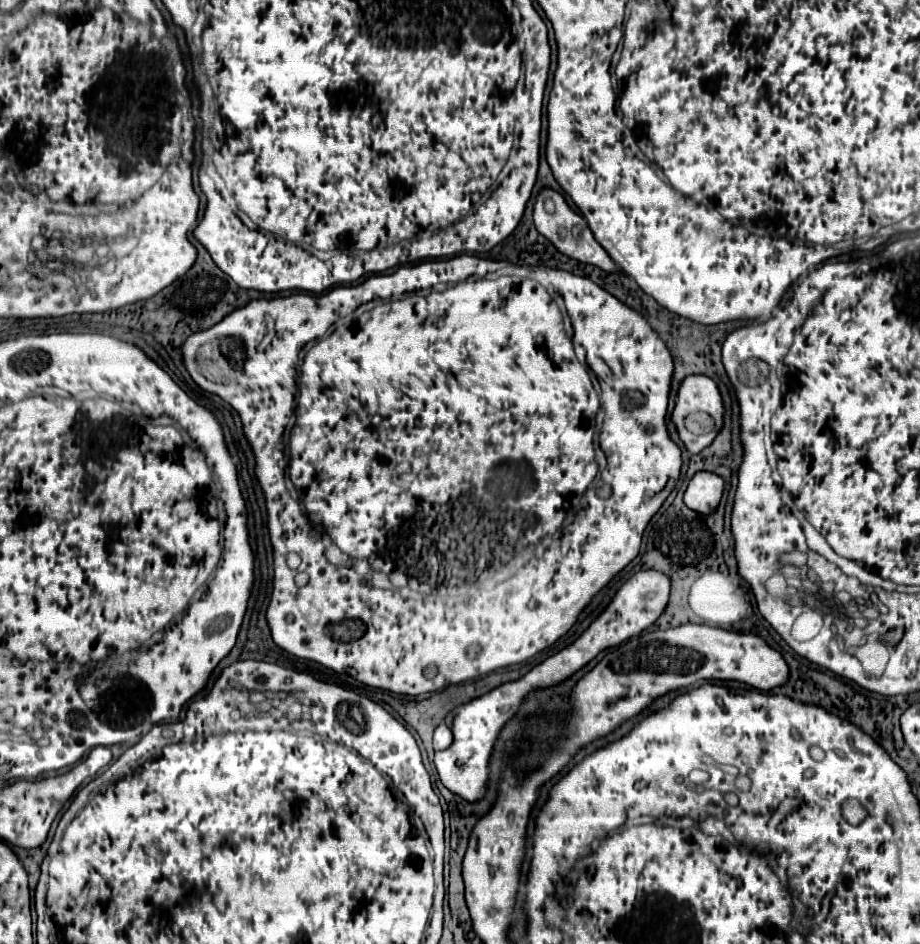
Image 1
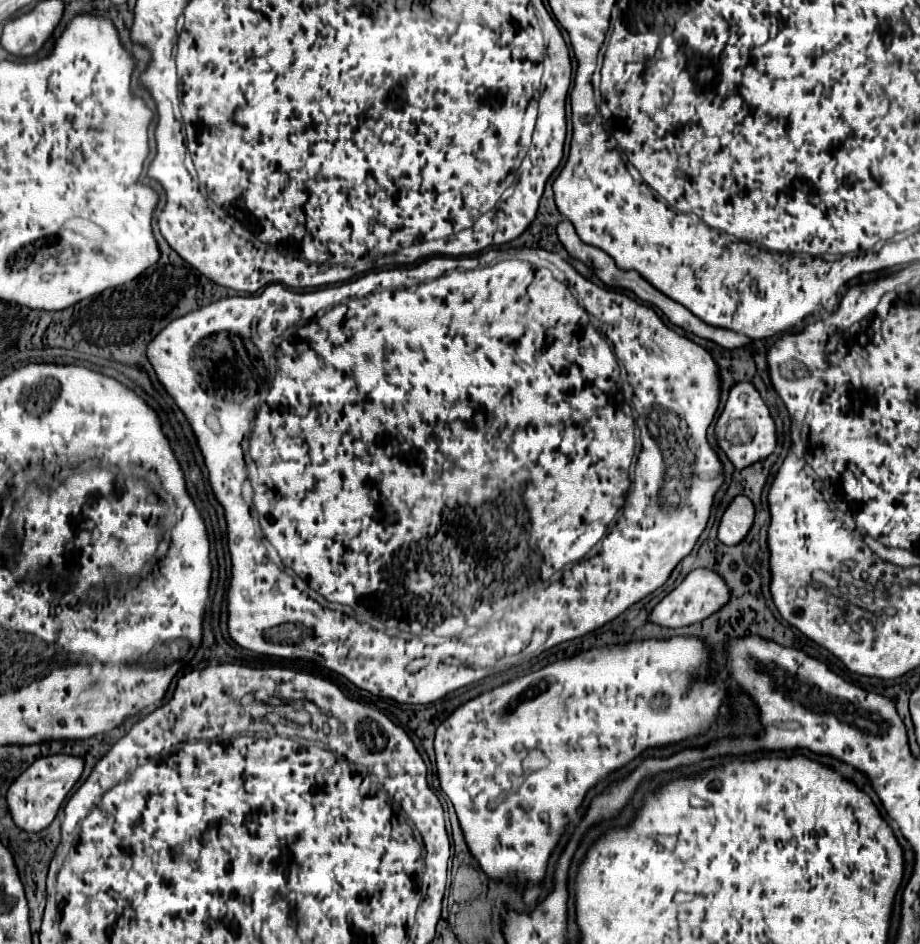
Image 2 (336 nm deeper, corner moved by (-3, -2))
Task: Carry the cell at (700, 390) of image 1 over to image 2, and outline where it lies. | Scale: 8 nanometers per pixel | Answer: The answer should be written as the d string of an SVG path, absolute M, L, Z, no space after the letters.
M736 383L730 389L726 407L716 423L714 433L718 435L718 445L722 451L728 455L728 459L734 463L736 469L746 469L768 455L774 453L776 449L776 425L770 415L770 409L762 401L758 389L752 383Z

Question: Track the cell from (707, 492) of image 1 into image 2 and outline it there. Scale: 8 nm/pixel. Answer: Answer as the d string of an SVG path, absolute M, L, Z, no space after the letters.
M738 495L726 509L720 529L718 529L718 539L724 545L738 545L740 541L746 539L748 531L752 529L754 523L754 505L748 497Z

